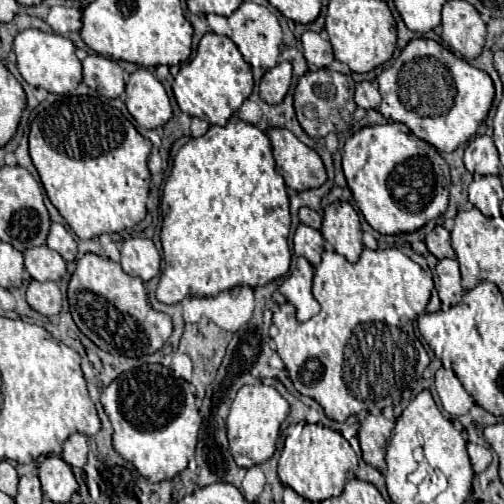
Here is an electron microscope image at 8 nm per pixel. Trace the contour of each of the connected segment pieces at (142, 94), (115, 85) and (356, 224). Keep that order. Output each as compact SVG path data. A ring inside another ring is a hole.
M138 69L128 77L126 107L136 123L146 129L156 129L172 117L172 107L166 91L148 69Z
M88 55L82 61L84 83L104 97L118 97L124 91L124 69L104 55Z
M332 203L324 209L324 219L320 233L324 239L336 249L336 253L344 255L350 263L356 263L364 245L362 245L362 229L360 217L350 203Z

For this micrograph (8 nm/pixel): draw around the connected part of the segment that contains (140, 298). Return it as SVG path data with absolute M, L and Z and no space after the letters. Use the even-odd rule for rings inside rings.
M86 253L76 263L68 285L68 303L78 329L102 351L112 355L142 357L156 353L172 333L172 319L166 313L152 309L144 282L124 273L120 263L96 253Z

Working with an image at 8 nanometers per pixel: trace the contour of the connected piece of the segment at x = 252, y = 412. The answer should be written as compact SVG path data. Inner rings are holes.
M254 383L254 385L246 385L238 391L238 395L230 407L228 421L226 421L230 453L238 467L254 467L274 455L280 425L286 419L288 411L290 411L290 405L274 387L268 387L264 383Z

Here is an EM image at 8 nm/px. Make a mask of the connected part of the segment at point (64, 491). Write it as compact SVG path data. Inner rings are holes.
M56 455L46 457L38 465L38 475L42 481L42 491L46 499L54 503L66 503L70 501L70 495L78 491L78 483L72 475L72 469L66 461L62 461Z

